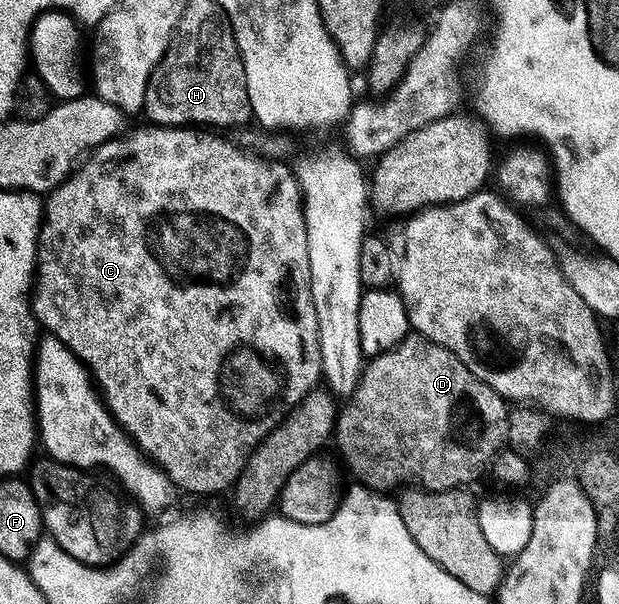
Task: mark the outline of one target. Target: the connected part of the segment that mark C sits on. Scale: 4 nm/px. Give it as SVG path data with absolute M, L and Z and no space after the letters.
M145 124L139 130L127 129L116 138L109 138L95 150L89 151L88 157L65 178L55 190L49 191L44 198L44 213L42 224L38 231L38 256L36 259L36 273L32 279L32 309L34 319L47 335L59 338L74 355L86 365L91 378L94 379L97 389L102 395L106 409L114 417L114 421L122 427L135 447L155 467L161 469L173 480L179 491L187 490L190 494L218 494L221 490L229 491L240 477L251 453L281 422L287 414L298 407L305 396L319 385L322 378L322 353L318 347L318 320L316 308L310 291L310 265L308 264L308 236L306 235L306 221L302 215L302 190L298 186L295 171L290 170L282 162L273 162L273 157L259 156L257 153L245 154L238 146L233 146L226 138L217 138L217 133L203 132L198 128L179 128L177 126L160 126Z

